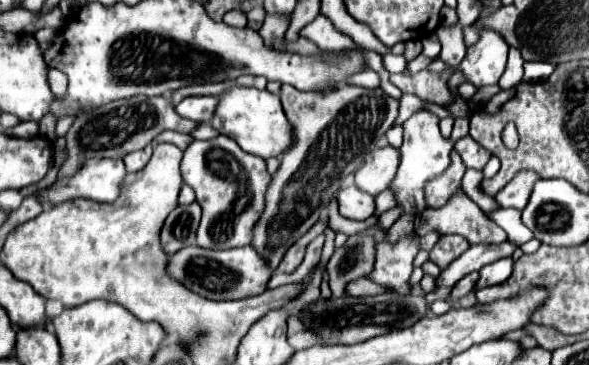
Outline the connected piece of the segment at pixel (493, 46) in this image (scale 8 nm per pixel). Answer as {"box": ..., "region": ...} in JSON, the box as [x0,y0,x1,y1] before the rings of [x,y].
{"box":[429,30,509,87],"region":[[[483,30],[479,42],[467,50],[467,56],[463,58],[459,68],[451,68],[449,64],[443,64],[441,58],[437,58],[429,64],[429,72],[441,74],[443,70],[457,70],[467,78],[467,82],[476,87],[494,85],[499,82],[505,70],[507,50],[509,46],[497,32]]]}

